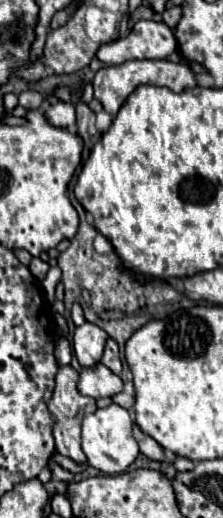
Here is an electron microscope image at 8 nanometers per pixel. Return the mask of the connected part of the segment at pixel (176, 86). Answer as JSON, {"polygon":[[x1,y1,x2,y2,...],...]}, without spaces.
{"polygon":[[168,59,162,61,126,61,120,65,112,65,112,67,102,67,92,85,94,85,94,97,104,105,104,111,108,111,110,115,116,115,118,109,126,103,126,99,130,97,130,93,138,87,138,85,162,85,168,87,176,93,184,91,184,89,192,89,196,85,196,75,190,71,190,67,186,67,184,63,172,63]]}

